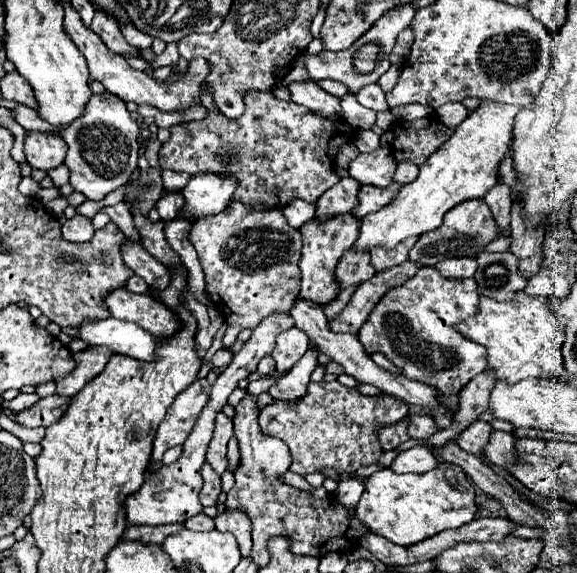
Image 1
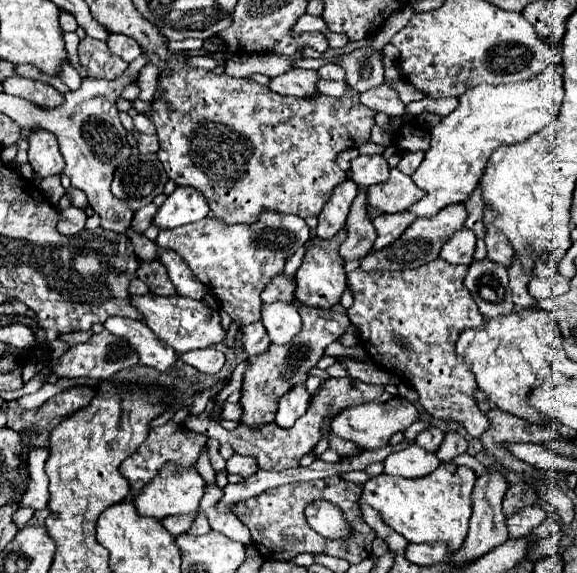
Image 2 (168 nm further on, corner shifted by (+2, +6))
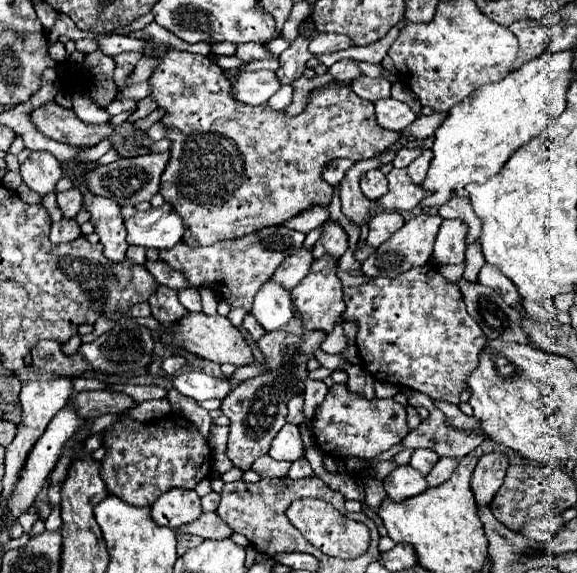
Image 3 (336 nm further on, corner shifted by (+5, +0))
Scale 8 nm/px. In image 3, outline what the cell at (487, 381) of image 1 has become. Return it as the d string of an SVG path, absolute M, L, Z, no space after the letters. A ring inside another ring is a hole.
M442 457L442 459L434 465L434 469L428 473L428 477L426 477L428 487L438 487L438 485L442 485L444 481L448 481L450 475L452 475L452 471L456 469L456 463L458 463L458 459Z

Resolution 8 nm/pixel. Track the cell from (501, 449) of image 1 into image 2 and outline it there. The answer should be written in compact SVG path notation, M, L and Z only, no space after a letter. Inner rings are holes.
M443 259L429 261L417 269L403 271L361 271L355 269L349 273L349 285L353 289L353 305L347 309L351 323L359 331L361 345L369 353L375 365L397 375L401 381L407 381L419 393L419 403L437 419L455 419L459 421L471 437L481 437L489 429L489 419L479 411L475 401L477 381L467 361L461 361L461 355L455 351L455 341L461 329L481 327L483 315L477 309L473 297L469 297L469 289L465 289L465 265L449 265Z

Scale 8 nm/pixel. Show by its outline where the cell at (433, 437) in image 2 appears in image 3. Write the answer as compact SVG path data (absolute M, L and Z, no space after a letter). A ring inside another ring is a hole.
M418 449L414 451L412 459L410 459L410 467L414 467L416 471L420 471L422 475L428 475L432 471L432 467L438 461L438 453L436 451L428 451L428 449Z

